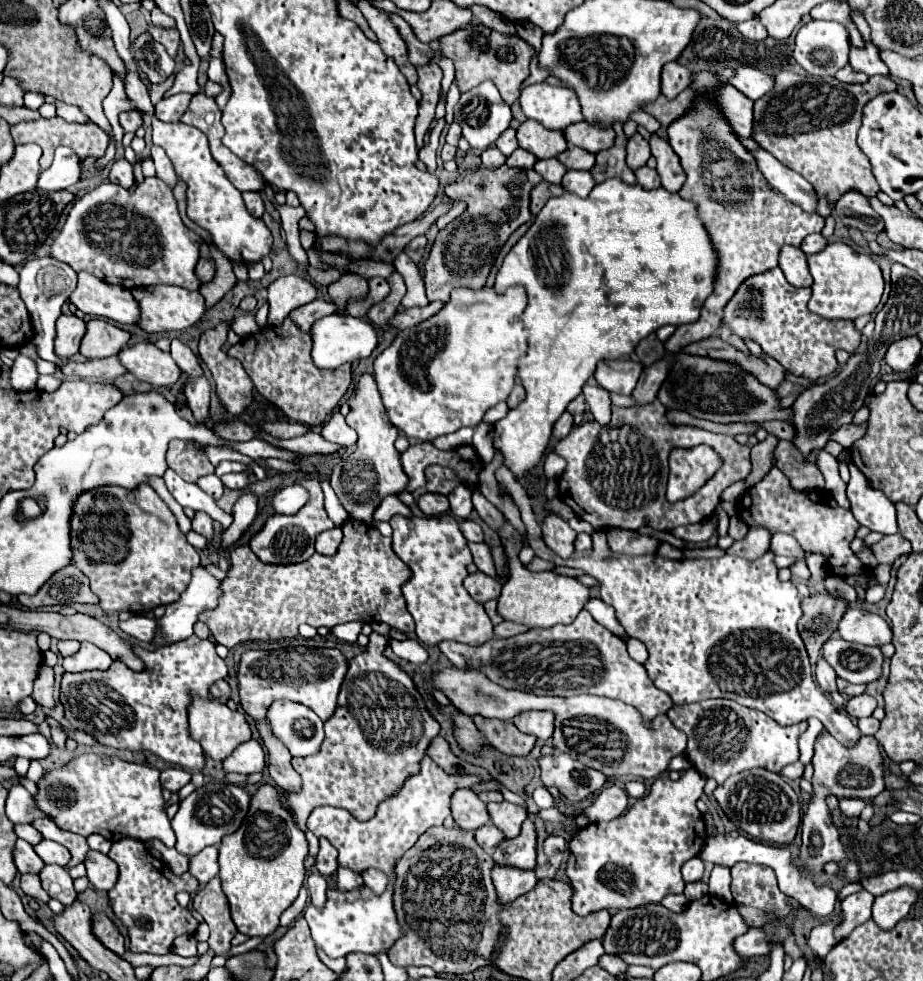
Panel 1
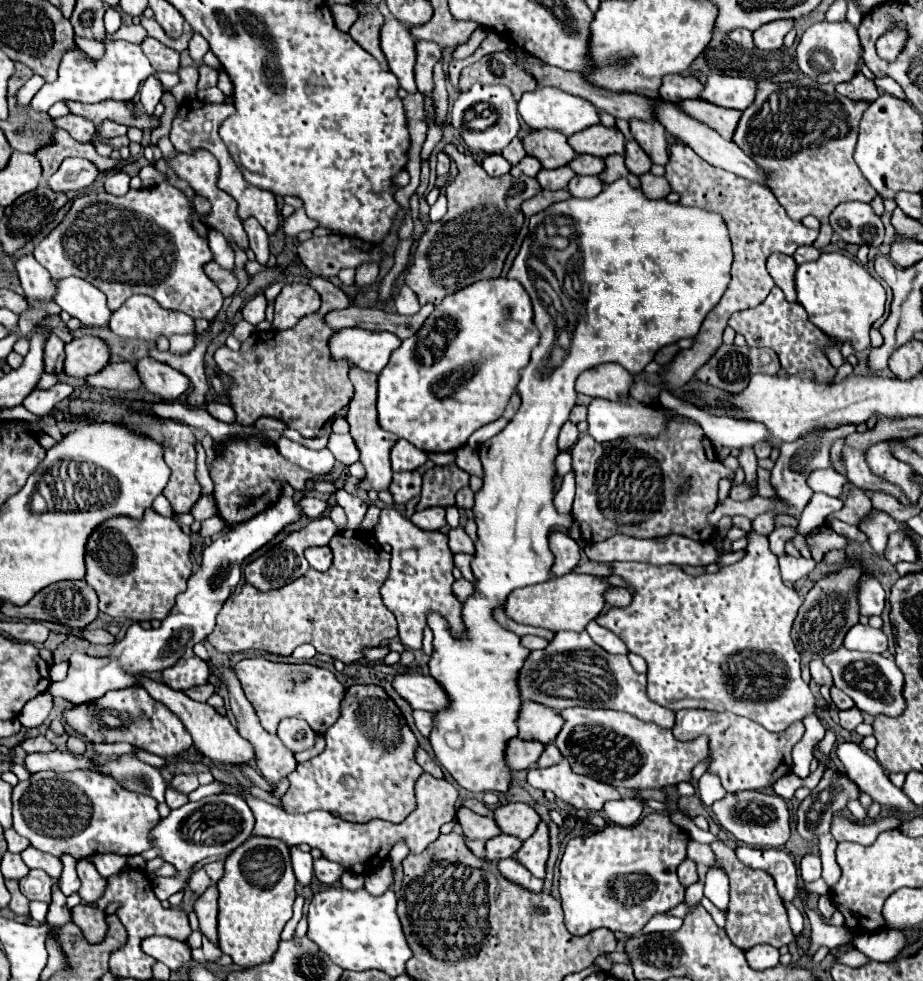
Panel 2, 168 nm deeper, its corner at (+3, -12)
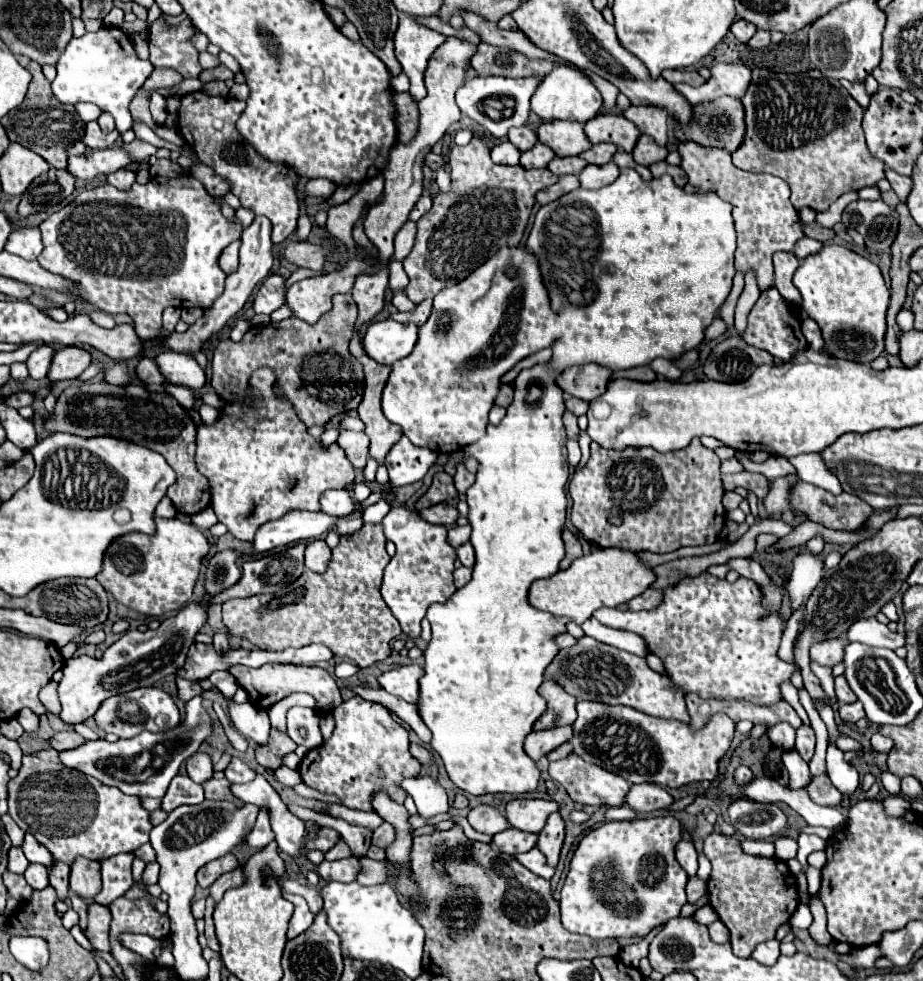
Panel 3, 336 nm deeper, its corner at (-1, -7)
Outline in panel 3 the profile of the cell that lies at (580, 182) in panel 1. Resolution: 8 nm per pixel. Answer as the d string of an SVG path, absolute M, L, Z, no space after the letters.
M606 163L606 165L588 165L584 171L578 175L580 183L584 189L600 189L610 183L614 183L620 175L620 169L616 163Z

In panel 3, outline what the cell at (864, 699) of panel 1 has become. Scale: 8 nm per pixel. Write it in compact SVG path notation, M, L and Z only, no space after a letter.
M860 701L852 703L852 705L838 705L838 713L840 713L840 719L844 723L856 723L858 719L862 719L866 713L864 713L864 707Z

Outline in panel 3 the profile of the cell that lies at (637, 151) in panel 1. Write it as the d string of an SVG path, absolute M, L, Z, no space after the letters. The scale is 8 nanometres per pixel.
M642 135L632 151L634 155L634 161L640 163L640 165L652 165L652 163L658 163L658 161L664 161L666 155L668 155L668 149L666 147L660 147L650 135Z

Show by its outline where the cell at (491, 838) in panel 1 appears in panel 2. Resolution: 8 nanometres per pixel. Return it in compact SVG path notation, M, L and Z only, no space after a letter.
M494 836L486 842L486 860L502 860L502 858L510 858L514 856L514 852L522 846L522 842L514 836Z

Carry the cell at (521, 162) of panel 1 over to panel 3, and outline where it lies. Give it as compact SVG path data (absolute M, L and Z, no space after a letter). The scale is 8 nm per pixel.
M536 143L532 149L522 153L520 165L524 169L542 169L552 161L552 157L554 157L554 151L550 147L546 147L544 143Z

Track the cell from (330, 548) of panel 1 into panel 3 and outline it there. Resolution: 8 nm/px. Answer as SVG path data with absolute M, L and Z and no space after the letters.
M322 539L310 541L306 545L306 567L308 569L322 573L322 571L326 571L328 559L330 559L330 547Z

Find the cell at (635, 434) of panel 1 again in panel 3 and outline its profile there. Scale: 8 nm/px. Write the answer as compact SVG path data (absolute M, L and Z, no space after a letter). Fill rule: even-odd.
M694 439L692 447L686 447L684 451L670 451L666 455L658 453L658 451L652 451L650 447L640 447L640 449L628 449L628 451L608 451L608 449L602 449L598 447L598 443L592 443L590 445L590 459L588 463L578 469L570 481L570 497L574 501L572 505L572 513L570 513L570 519L574 523L574 527L582 533L582 539L588 541L590 545L594 547L624 547L624 549L636 549L636 551L652 551L652 553L670 553L670 551L676 551L680 547L694 547L694 545L704 545L704 543L714 543L718 539L718 533L724 525L724 519L726 519L726 509L722 507L722 495L724 495L724 489L720 487L720 459L718 455L712 451L712 449L706 449L702 447L700 439ZM608 515L620 515L622 517L622 525L610 525L608 523Z

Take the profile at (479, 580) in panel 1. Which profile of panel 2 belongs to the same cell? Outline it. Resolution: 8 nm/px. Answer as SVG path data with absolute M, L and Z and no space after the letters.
M460 578L460 580L454 582L454 596L456 596L462 604L464 604L472 594L474 594L474 584L472 584L472 582L468 582L468 580L464 580L464 578Z

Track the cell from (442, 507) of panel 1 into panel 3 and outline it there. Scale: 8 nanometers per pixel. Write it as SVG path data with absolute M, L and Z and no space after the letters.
M438 503L432 505L428 509L422 509L420 515L428 521L428 523L436 523L436 525L454 525L458 519L458 509L448 505L448 503Z

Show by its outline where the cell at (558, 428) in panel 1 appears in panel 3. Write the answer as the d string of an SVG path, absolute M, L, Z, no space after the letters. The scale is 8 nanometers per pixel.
M564 411L564 427L566 427L568 439L578 439L578 435L580 435L580 429L578 429L576 415L574 415L574 413L570 413L570 411Z

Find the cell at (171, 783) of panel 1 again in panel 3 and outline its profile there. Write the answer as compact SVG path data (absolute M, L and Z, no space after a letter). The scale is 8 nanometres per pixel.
M196 753L192 755L188 761L186 761L186 769L188 769L188 777L194 781L194 783L204 783L212 777L212 771L214 771L214 765L212 765L212 759L208 753Z

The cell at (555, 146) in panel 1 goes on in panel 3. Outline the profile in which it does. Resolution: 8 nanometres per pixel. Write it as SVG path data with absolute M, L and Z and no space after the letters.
M548 121L538 127L538 141L552 147L558 157L580 155L592 143L584 133L584 125L574 121Z

